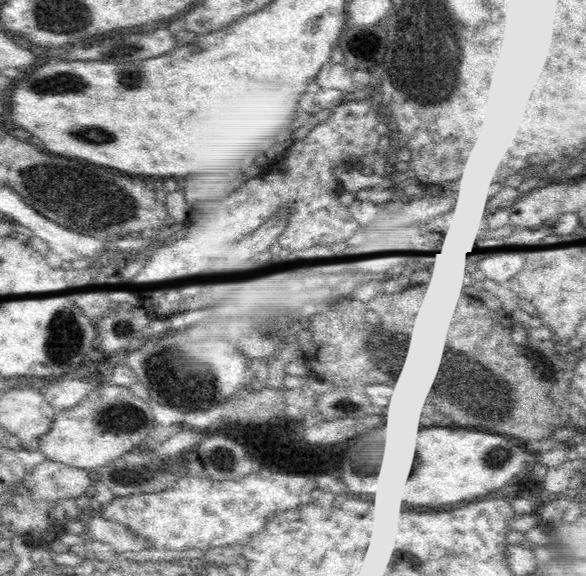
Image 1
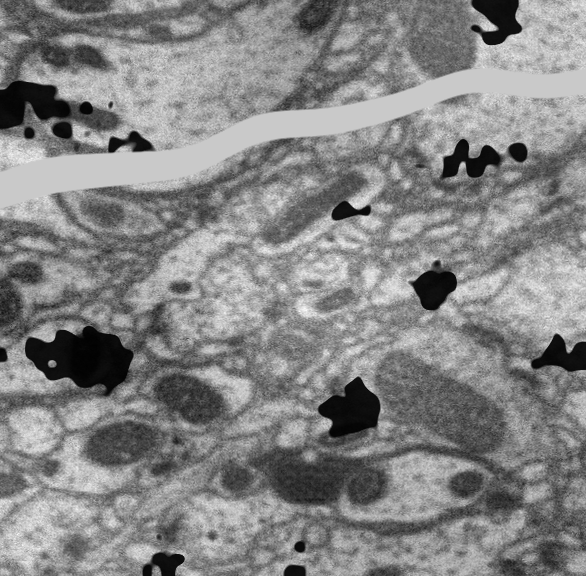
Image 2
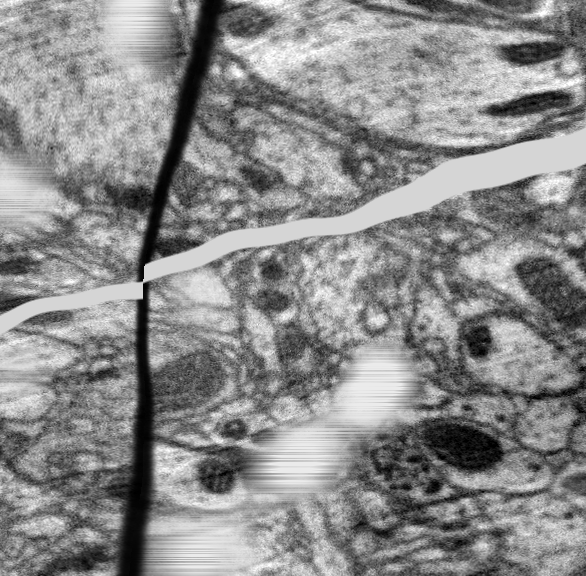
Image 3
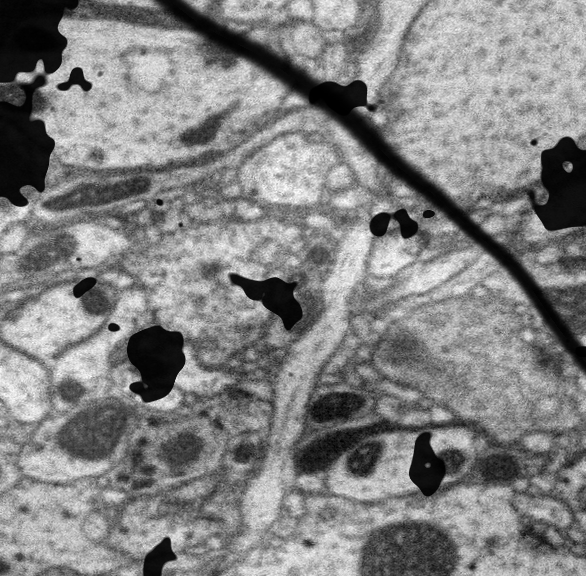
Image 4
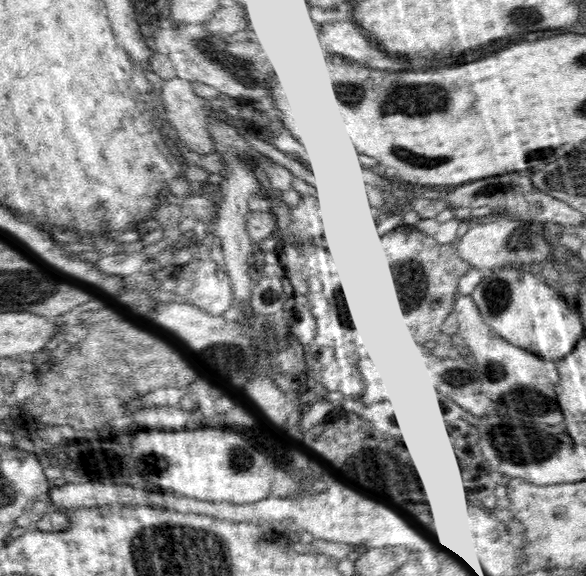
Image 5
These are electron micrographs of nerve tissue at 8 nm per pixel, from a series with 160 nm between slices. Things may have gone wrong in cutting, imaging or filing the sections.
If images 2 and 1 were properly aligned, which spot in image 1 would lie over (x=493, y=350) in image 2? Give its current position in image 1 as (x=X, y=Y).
(x=504, y=325)

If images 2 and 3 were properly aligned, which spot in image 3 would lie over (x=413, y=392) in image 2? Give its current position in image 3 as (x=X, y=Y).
(x=180, y=389)

